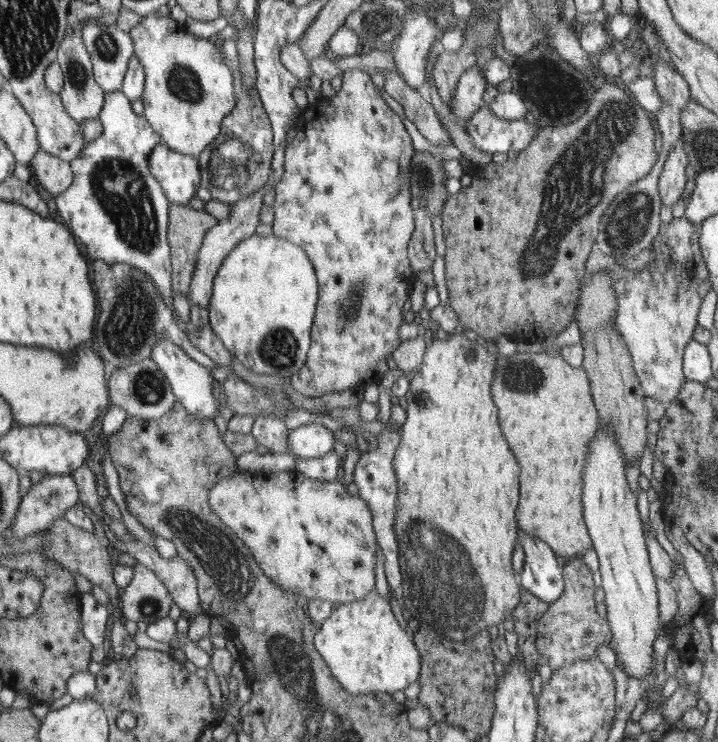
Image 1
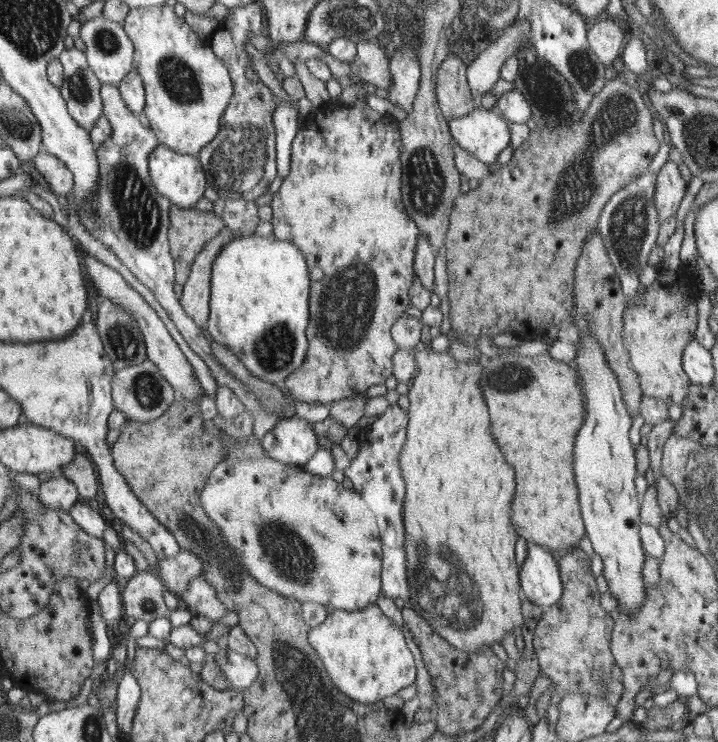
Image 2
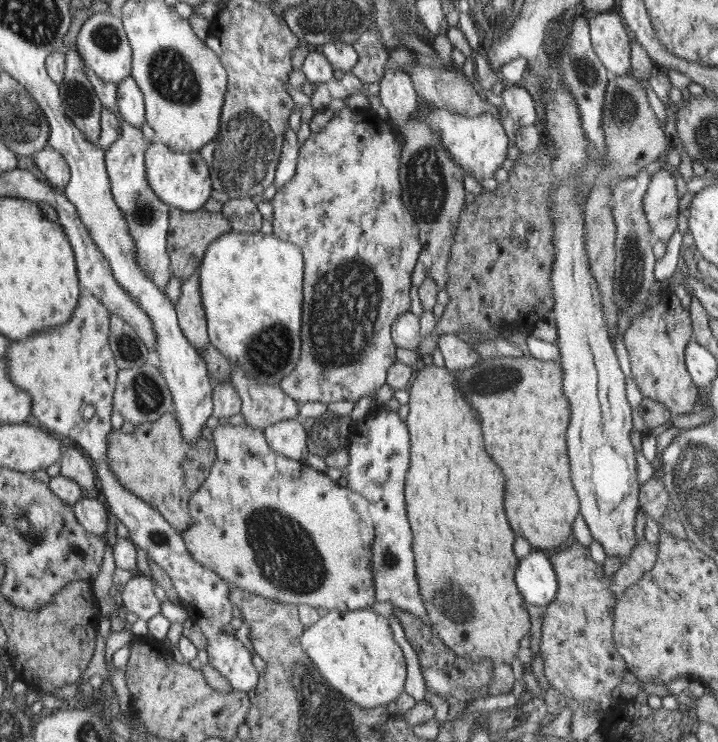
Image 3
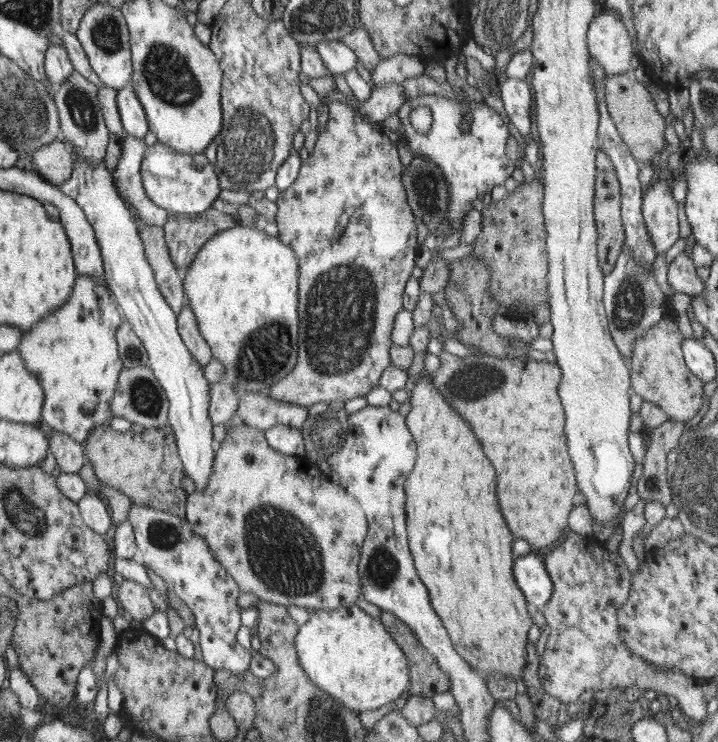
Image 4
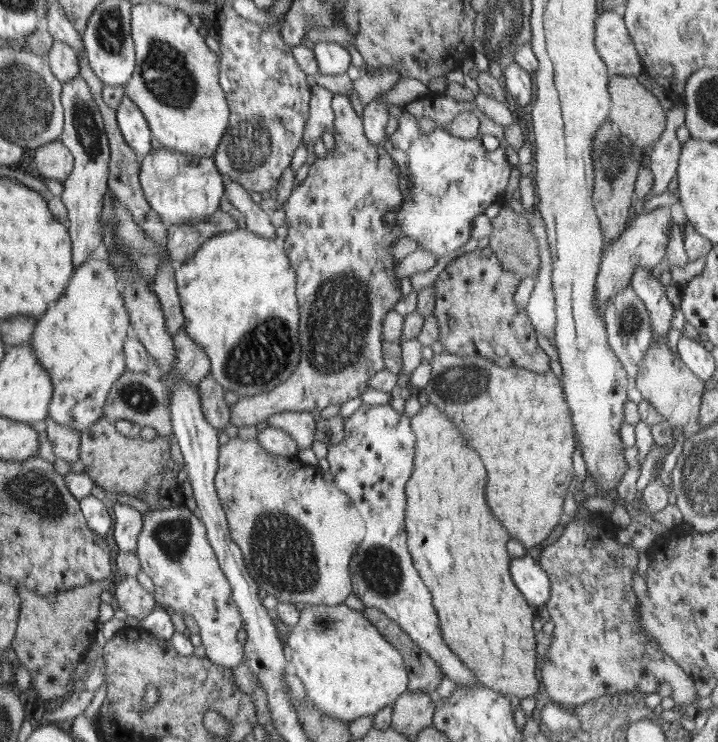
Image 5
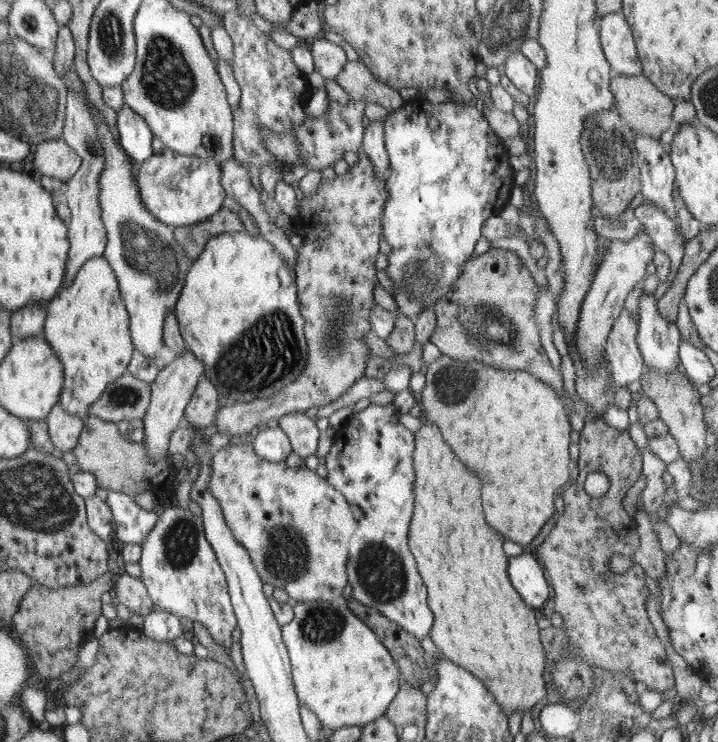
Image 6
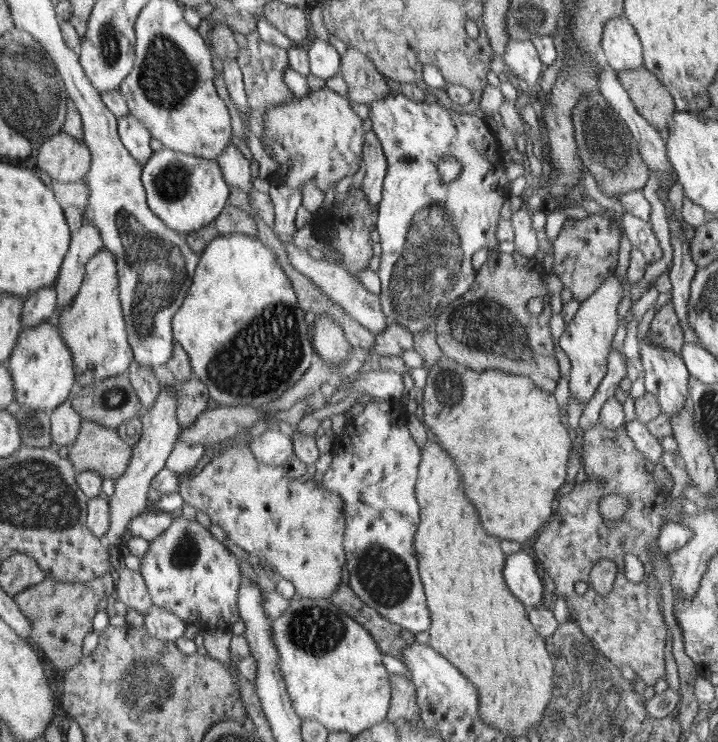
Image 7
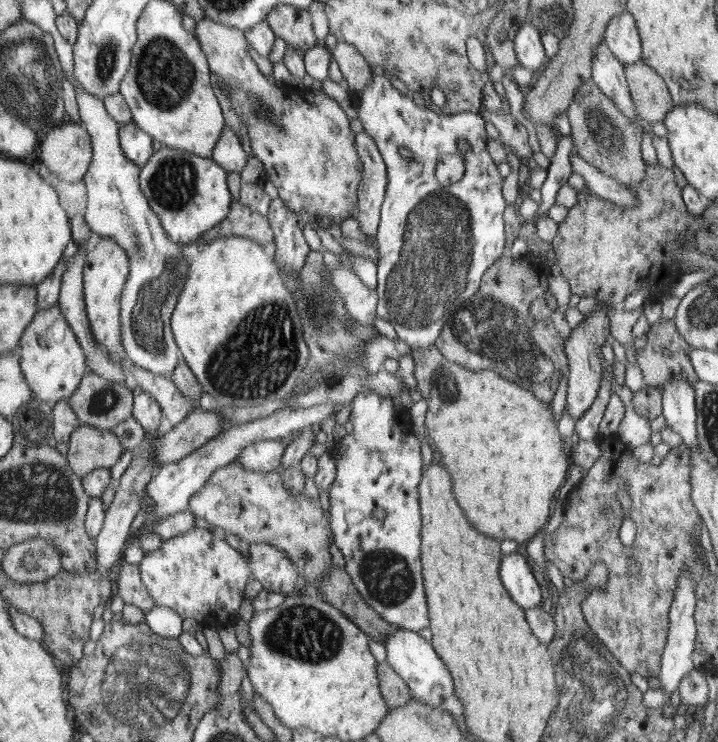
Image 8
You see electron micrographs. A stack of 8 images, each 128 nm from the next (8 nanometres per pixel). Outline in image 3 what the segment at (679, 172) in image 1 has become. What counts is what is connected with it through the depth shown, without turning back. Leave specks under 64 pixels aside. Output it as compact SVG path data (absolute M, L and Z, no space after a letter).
M659 169L653 176L644 196L644 215L648 219L651 233L657 240L666 243L677 230L680 211L676 178L665 169Z

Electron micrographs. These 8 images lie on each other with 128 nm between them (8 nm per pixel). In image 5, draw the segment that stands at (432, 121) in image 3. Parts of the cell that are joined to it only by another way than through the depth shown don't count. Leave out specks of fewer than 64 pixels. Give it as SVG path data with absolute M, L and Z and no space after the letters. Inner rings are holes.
M422 97L412 101L403 109L403 113L398 117L396 131L391 136L388 135L383 139L383 148L391 155L391 159L399 165L401 175L408 175L410 181L412 181L412 192L410 192L408 200L404 200L399 213L396 216L391 214L388 216L388 220L392 222L392 225L400 226L404 237L415 239L418 241L418 247L434 254L436 261L456 252L470 240L474 218L485 214L486 209L490 205L496 204L498 196L506 190L512 168L506 160L505 130L506 128L502 124L492 122L492 119L484 115L482 111L478 112L478 107L473 101L459 102L453 97L428 100L426 97ZM462 112L474 112L480 118L478 136L472 138L472 140L452 136L446 129L446 124L452 122ZM424 115L436 122L436 128L427 134L422 134L420 131L419 120ZM486 134L496 136L499 140L499 147L492 152L488 151L482 143L482 136L486 136Z

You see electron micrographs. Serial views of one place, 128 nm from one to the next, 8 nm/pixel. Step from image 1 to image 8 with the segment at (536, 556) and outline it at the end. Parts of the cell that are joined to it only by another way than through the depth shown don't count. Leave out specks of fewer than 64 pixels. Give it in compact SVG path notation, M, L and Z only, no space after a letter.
M518 552L504 555L504 568L500 568L500 576L504 576L507 591L516 596L516 604L520 608L536 608L542 600L542 590L526 562L526 558Z

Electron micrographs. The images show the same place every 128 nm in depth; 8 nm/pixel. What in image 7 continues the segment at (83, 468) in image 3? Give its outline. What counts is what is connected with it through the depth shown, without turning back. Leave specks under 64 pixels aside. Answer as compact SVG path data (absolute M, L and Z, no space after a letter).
M67 399L59 407L50 412L51 437L56 444L70 445L76 440L81 427L81 416L73 409Z

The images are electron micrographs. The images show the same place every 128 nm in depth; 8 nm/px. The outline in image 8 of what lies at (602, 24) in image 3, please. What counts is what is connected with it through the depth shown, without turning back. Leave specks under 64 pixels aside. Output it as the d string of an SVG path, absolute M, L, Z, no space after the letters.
M627 10L609 20L604 39L612 54L623 65L641 59L641 38L634 17Z

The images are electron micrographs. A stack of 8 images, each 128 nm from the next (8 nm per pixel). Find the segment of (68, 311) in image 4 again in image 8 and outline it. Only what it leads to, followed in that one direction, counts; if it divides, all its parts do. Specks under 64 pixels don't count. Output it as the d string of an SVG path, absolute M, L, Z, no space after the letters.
M97 239L89 249L83 268L83 293L94 338L107 348L113 359L120 362L127 356L122 343L122 292L130 277L130 268L130 258L124 248L114 240L104 239Z

